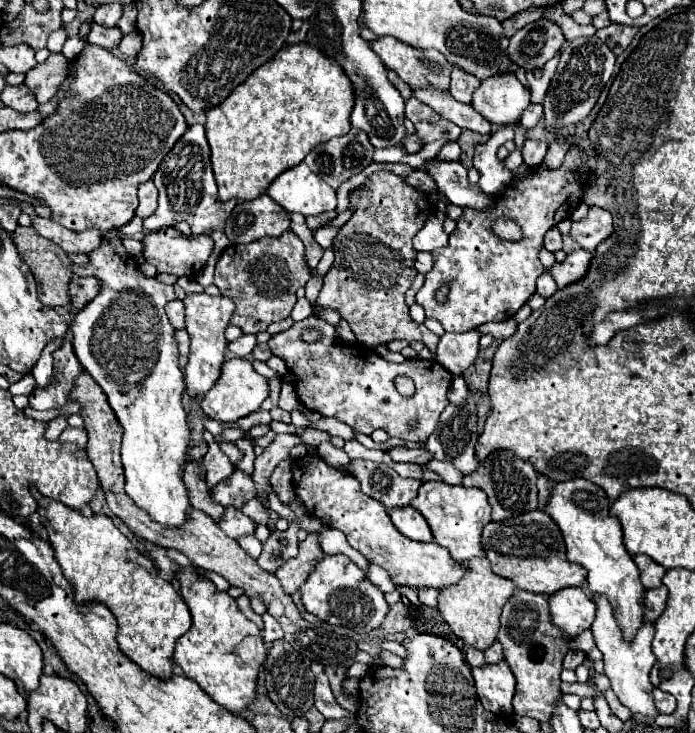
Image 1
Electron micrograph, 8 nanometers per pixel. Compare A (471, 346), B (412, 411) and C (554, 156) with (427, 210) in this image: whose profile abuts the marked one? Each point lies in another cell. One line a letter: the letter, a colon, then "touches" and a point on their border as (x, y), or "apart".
A: touches (436, 348)
B: touches (365, 345)
C: apart

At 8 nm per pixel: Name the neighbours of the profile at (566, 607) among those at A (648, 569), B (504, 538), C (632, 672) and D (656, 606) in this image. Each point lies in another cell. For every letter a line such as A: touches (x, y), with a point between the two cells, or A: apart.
A: apart
B: touches (565, 587)
C: touches (595, 609)
D: apart

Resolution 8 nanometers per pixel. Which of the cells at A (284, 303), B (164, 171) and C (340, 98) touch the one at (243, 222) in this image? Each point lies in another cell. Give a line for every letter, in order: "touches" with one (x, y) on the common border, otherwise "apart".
A: touches (260, 237)
B: touches (225, 222)
C: touches (251, 199)

